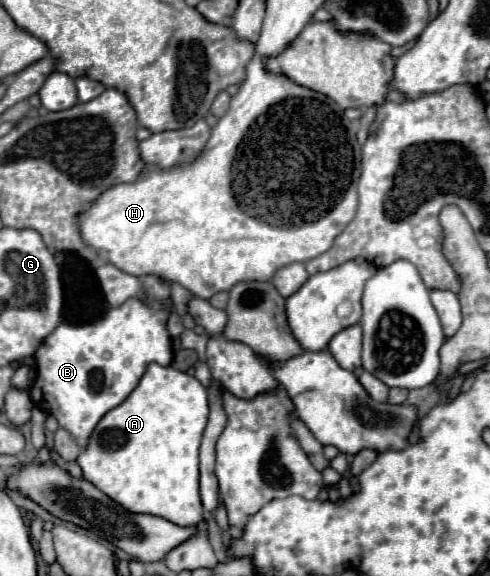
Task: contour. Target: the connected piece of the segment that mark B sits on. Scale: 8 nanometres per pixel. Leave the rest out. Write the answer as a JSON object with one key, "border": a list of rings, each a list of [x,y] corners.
{"border":[[[146,275],[142,291],[144,299],[130,297],[92,325],[58,325],[36,352],[37,376],[30,386],[30,397],[36,407],[56,417],[80,449],[86,449],[98,421],[132,393],[150,363],[170,365],[174,359],[166,329],[172,307],[170,281]]]}

